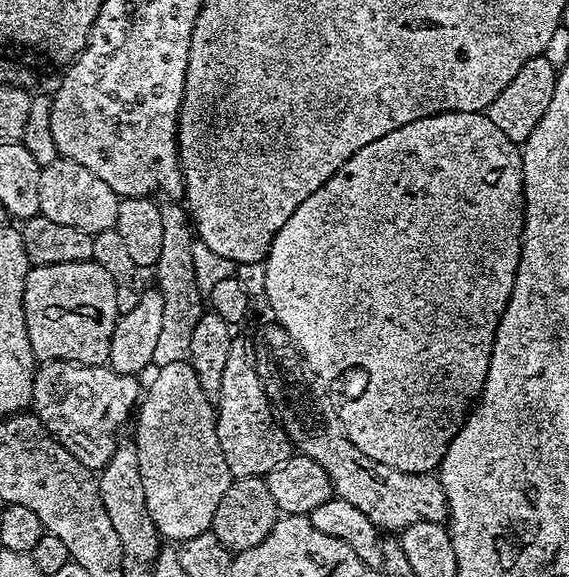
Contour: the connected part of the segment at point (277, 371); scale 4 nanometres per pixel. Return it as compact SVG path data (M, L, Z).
M277 324L269 325L260 327L254 334L252 361L274 409L274 417L289 436L291 447L297 453L316 460L316 464L320 464L328 474L333 493L364 512L379 531L401 532L417 522L445 523L448 515L441 477L434 472L405 474L364 456L364 452L348 440L335 403L330 403L326 395L327 387L322 379L312 372L286 331Z

